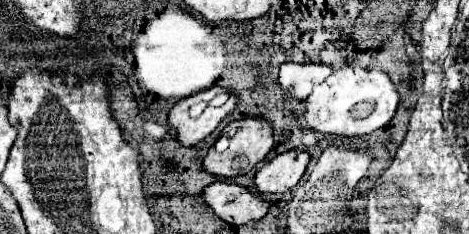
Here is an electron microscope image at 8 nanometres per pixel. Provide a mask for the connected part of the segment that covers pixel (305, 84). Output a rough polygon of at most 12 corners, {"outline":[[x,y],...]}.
{"outline":[[285,62],[279,84],[303,100],[333,73],[322,64]]}

